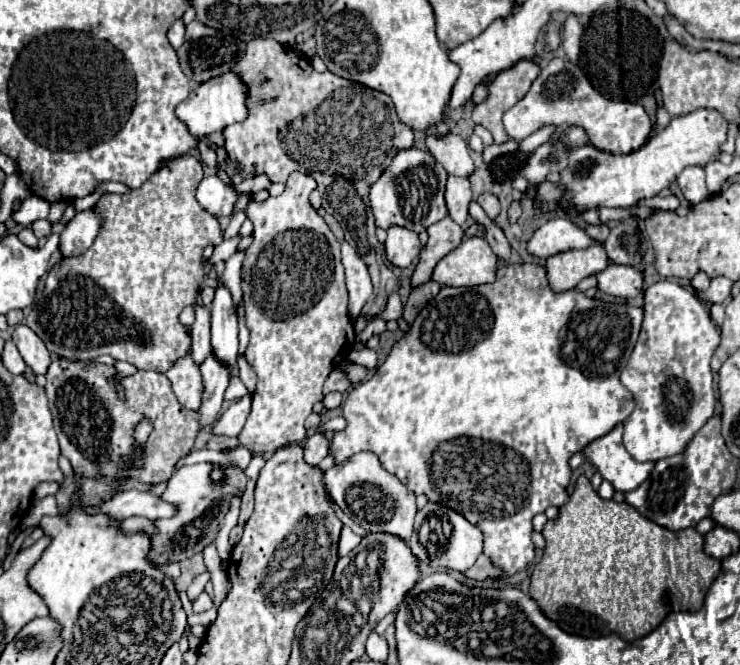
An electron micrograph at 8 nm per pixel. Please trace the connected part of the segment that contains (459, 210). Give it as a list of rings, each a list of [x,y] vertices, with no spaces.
[[[449,176],[447,190],[445,190],[445,200],[447,200],[447,210],[449,216],[457,222],[463,224],[469,218],[469,202],[471,198],[471,184],[467,178],[455,178]]]

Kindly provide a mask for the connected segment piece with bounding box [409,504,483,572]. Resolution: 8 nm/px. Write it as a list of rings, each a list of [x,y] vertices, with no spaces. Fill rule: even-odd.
[[[427,504],[415,516],[415,534],[409,540],[409,548],[411,548],[411,552],[417,556],[417,560],[421,564],[429,564],[435,570],[465,572],[465,570],[469,570],[475,564],[477,556],[483,550],[483,534],[481,534],[481,530],[477,526],[467,522],[461,514],[455,514],[453,510],[443,508],[439,504]],[[439,508],[441,508],[441,514],[449,518],[449,522],[453,526],[453,532],[451,532],[451,538],[449,538],[449,544],[447,544],[445,552],[435,556],[435,558],[431,558],[429,552],[419,544],[417,530],[419,530],[421,522],[429,516],[429,512],[437,512],[439,514]]]

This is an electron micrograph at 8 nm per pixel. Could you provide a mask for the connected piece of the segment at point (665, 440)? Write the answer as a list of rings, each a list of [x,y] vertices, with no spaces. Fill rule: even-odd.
[[[657,282],[645,290],[645,318],[639,340],[631,352],[627,366],[621,372],[623,386],[633,394],[635,410],[623,422],[623,444],[637,462],[661,460],[681,454],[697,430],[715,414],[717,394],[709,368],[715,346],[719,346],[719,330],[709,316],[709,308],[687,288],[675,282]]]

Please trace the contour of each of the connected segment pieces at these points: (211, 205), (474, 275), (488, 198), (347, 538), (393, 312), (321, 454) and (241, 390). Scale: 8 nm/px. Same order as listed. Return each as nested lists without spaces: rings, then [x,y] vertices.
[[[207,176],[201,180],[197,188],[197,202],[203,210],[213,214],[215,218],[231,216],[237,198],[243,192],[249,192],[247,182],[241,182],[232,187],[225,185],[218,176]]]
[[[473,236],[451,250],[433,270],[431,280],[441,286],[479,286],[495,280],[497,258],[485,238]]]
[[[485,192],[485,194],[481,194],[481,196],[477,198],[477,202],[481,204],[481,208],[485,210],[485,214],[487,214],[491,220],[495,220],[495,218],[497,218],[497,214],[499,214],[501,206],[499,206],[499,200],[497,200],[493,194]]]
[[[343,526],[341,528],[341,536],[339,536],[339,556],[349,554],[359,542],[361,542],[361,536],[355,534],[349,526]]]
[[[393,292],[389,296],[389,302],[387,302],[387,314],[389,315],[379,315],[378,317],[384,319],[385,321],[398,320],[403,315],[403,305],[399,295]]]
[[[313,434],[303,444],[303,458],[307,464],[317,466],[329,454],[329,440],[323,434]]]
[[[233,376],[231,378],[231,382],[229,382],[229,388],[227,388],[227,400],[239,400],[239,398],[243,398],[247,394],[247,388],[245,388],[245,384],[239,380],[239,376]]]

